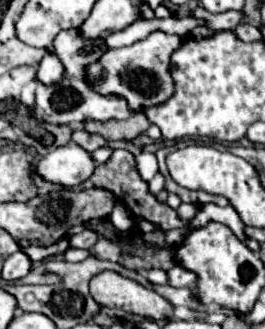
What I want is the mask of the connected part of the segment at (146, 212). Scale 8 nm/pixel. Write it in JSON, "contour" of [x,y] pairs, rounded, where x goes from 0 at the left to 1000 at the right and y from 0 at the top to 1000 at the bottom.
{"contour":[[[438,453],[438,459],[423,465],[423,477],[415,477],[385,508],[370,502],[370,508],[355,514],[355,526],[347,526],[302,568],[287,568],[287,574],[340,574],[340,568],[392,568],[392,574],[423,581],[445,605],[460,605],[460,611],[483,623],[483,635],[498,641],[506,660],[551,666],[551,672],[581,678],[581,684],[611,702],[709,690],[709,672],[679,666],[664,638],[642,635],[626,617],[596,617],[589,599],[581,599],[574,587],[558,587],[551,556],[528,544],[528,532],[521,532],[521,520],[513,520],[506,471],[498,471],[491,459],[475,459],[475,453]]]}

